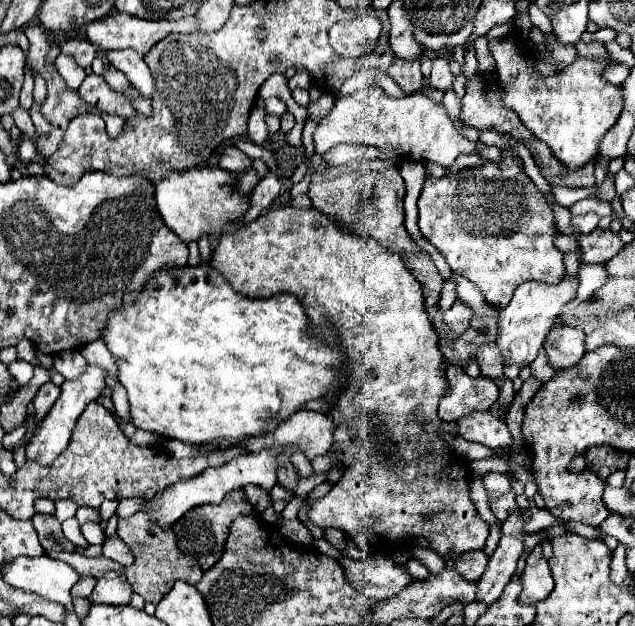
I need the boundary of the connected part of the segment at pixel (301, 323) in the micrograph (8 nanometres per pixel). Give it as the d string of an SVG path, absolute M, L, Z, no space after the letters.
M204 263L204 265L196 265L196 267L190 267L190 265L174 267L174 271L170 271L170 267L162 267L160 273L154 275L142 289L138 289L134 293L126 293L122 307L108 313L106 327L102 329L102 341L106 343L108 351L116 359L118 381L128 391L132 423L138 429L152 431L152 433L158 433L158 435L166 435L168 439L178 439L178 441L184 441L184 443L200 445L200 443L210 443L210 441L220 439L220 437L238 439L238 437L260 435L264 431L272 431L280 421L284 421L292 413L296 413L306 401L318 399L318 397L334 397L334 395L340 393L342 385L346 383L346 369L344 369L346 355L342 353L336 335L334 333L328 333L326 337L308 335L306 327L308 327L308 317L306 317L304 305L298 303L298 297L288 295L288 293L280 293L280 295L274 295L270 299L242 297L240 293L236 293L230 287L230 283L216 269L212 269L210 265Z

